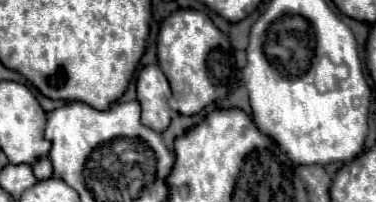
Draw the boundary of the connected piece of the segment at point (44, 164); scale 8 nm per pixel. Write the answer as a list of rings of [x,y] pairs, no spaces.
[[[38,159],[34,165],[32,165],[32,169],[34,169],[34,175],[36,175],[36,179],[50,179],[52,177],[52,163],[50,163],[50,159]]]

